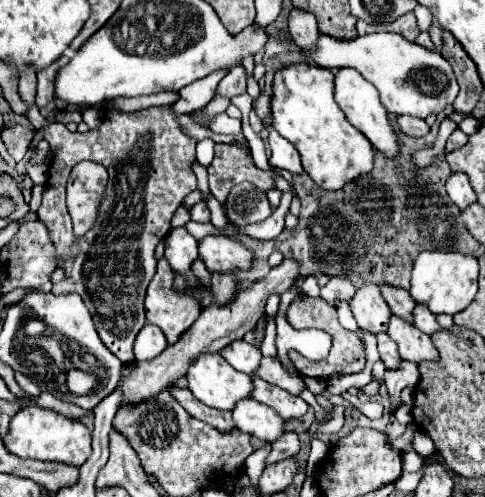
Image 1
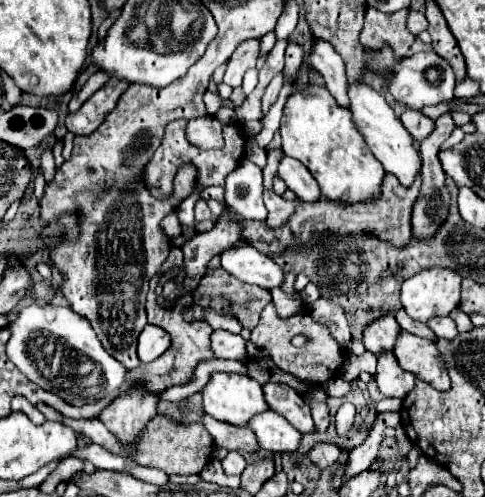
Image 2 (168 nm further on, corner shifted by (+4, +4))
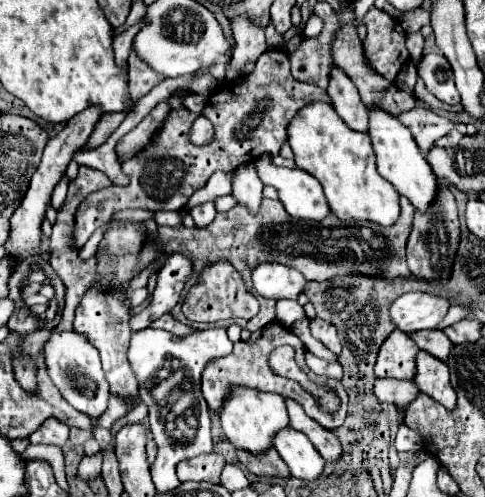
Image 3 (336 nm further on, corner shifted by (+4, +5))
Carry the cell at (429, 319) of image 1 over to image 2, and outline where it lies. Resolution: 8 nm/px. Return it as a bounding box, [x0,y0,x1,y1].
[427,318,459,340]

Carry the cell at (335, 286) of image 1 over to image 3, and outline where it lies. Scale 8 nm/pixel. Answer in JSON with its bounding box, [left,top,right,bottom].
[311,317,341,355]

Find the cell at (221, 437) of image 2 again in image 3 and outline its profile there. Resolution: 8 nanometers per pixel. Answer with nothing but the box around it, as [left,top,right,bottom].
[237,447,289,477]

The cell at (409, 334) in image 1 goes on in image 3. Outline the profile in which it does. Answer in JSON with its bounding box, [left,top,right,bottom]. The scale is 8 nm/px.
[413,351,457,409]

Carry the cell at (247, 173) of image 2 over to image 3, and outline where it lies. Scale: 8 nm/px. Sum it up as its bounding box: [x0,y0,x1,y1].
[231,163,263,213]

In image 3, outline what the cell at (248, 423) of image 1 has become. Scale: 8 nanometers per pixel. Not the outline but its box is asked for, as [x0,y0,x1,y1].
[273,427,325,481]

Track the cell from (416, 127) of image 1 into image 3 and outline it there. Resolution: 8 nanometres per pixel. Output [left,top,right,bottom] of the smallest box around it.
[397,107,455,151]

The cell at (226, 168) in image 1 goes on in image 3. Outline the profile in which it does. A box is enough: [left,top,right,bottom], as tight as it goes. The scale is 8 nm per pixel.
[189,115,215,145]

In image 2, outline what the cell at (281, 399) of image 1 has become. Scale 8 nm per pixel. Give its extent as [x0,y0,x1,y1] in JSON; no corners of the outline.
[263,384,317,434]

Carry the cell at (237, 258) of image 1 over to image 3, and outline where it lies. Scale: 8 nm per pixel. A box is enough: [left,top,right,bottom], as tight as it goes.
[251,263,305,299]

